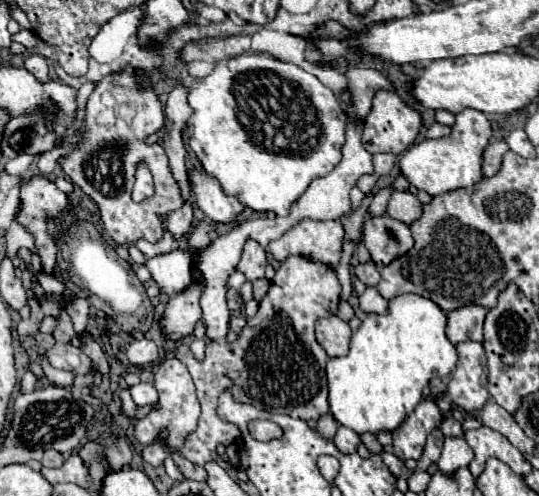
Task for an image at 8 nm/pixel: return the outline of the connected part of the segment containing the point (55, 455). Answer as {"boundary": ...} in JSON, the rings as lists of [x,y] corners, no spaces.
{"boundary":[[[46,450],[44,452],[44,458],[42,458],[42,466],[48,466],[48,468],[60,468],[64,462],[64,456],[56,450]]]}

